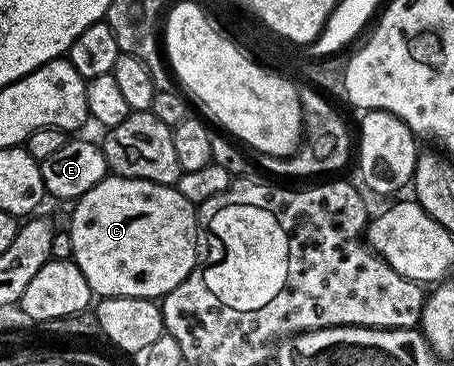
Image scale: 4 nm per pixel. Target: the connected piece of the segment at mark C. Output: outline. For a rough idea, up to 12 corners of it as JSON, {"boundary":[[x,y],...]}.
{"boundary":[[107,176],[73,203],[102,298],[161,299],[200,258],[173,186]]}

